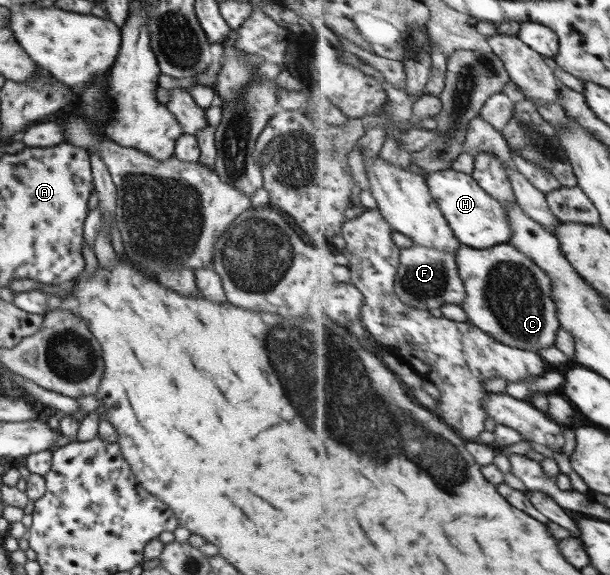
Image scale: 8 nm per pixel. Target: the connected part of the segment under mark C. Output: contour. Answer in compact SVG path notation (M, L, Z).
M510 243L491 249L475 249L463 245L458 253L458 262L461 276L468 287L468 298L462 306L468 314L468 321L477 324L502 343L513 347L539 351L557 344L558 333L562 327L557 302L553 298L553 278L533 258Z

